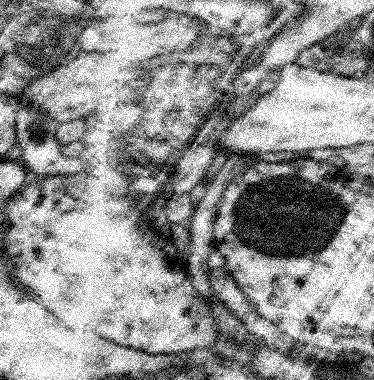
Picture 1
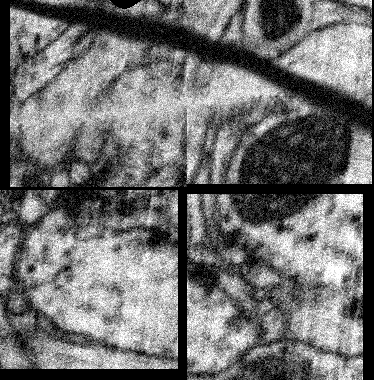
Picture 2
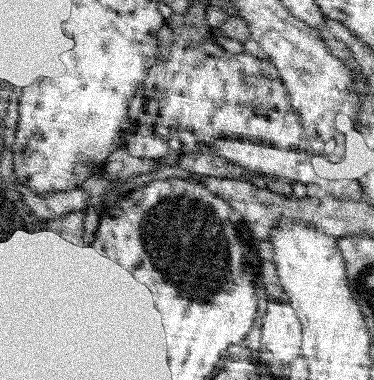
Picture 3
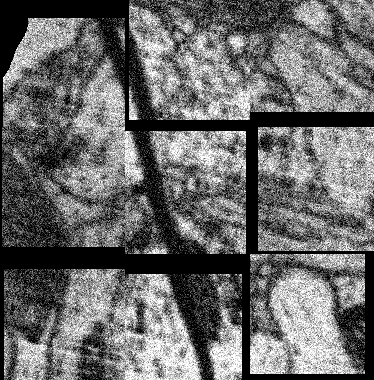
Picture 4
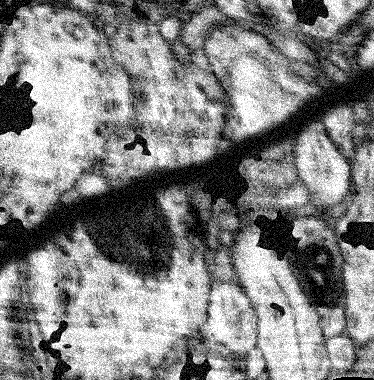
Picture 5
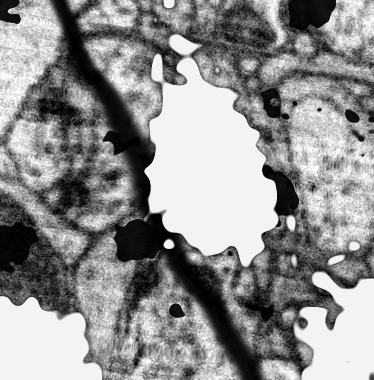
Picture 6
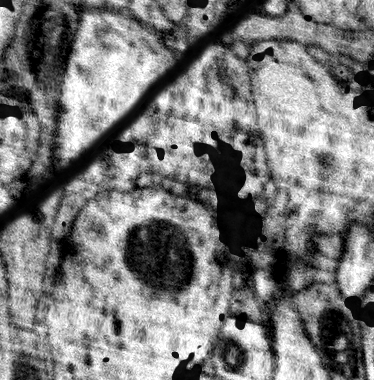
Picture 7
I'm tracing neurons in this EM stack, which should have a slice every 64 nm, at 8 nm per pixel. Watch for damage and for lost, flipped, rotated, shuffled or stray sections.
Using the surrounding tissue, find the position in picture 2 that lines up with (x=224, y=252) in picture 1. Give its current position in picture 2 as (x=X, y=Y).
(x=244, y=239)

